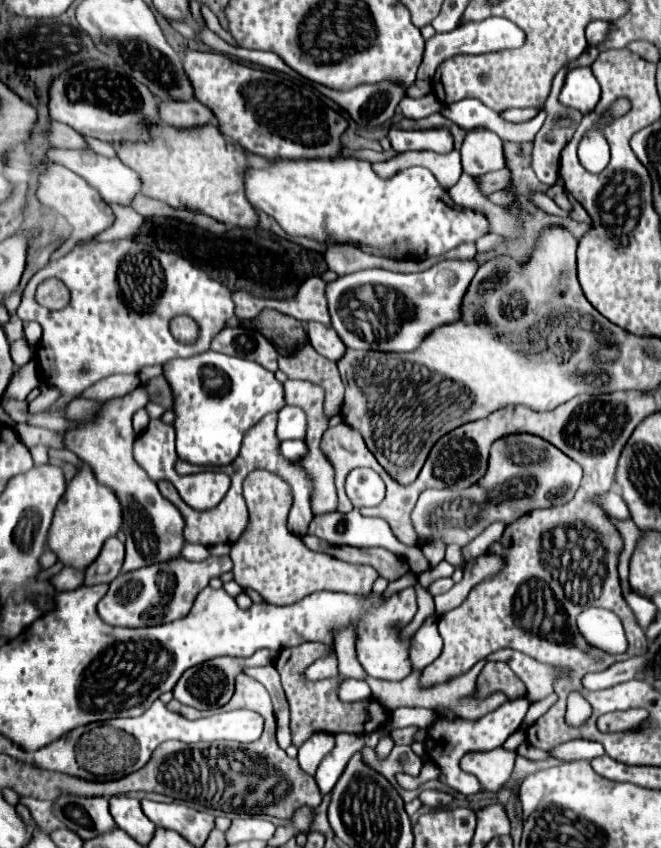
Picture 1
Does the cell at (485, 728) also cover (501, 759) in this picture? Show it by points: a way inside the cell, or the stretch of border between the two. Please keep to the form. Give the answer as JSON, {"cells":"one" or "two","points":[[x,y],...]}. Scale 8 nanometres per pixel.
{"cells":"two","points":[[482,789],[477,777],[466,773],[460,767],[461,758],[467,752],[489,751],[503,747]]}

